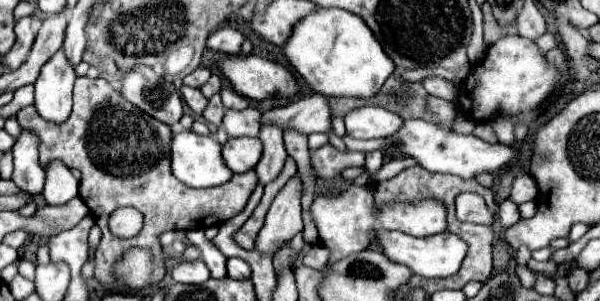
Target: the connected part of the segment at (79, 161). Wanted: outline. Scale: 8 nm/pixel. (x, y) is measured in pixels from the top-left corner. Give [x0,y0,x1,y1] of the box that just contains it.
[17,77,259,283]

